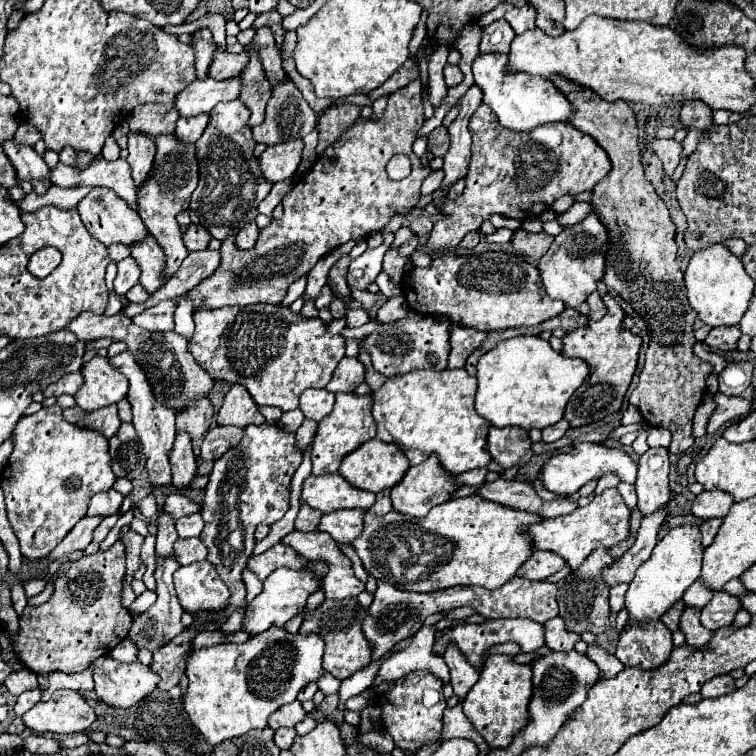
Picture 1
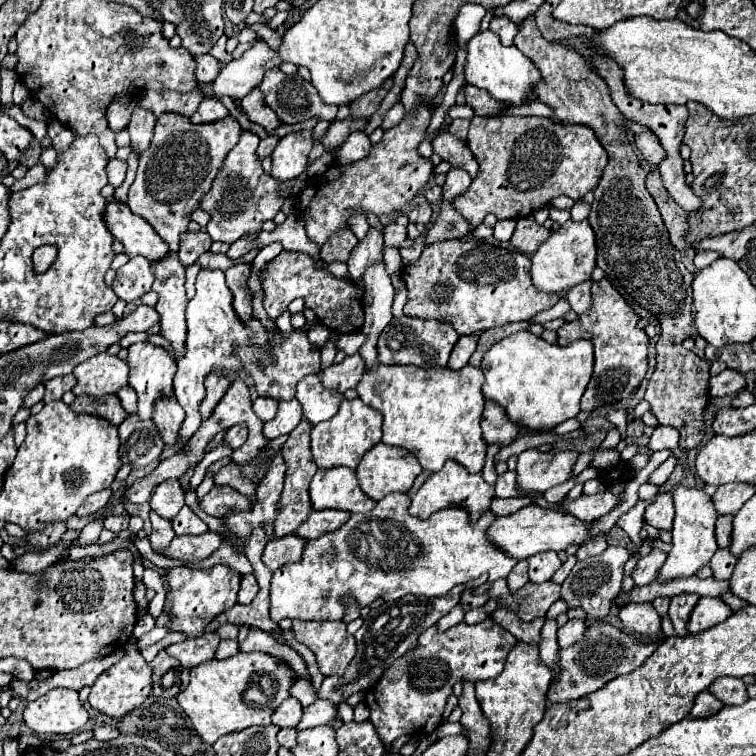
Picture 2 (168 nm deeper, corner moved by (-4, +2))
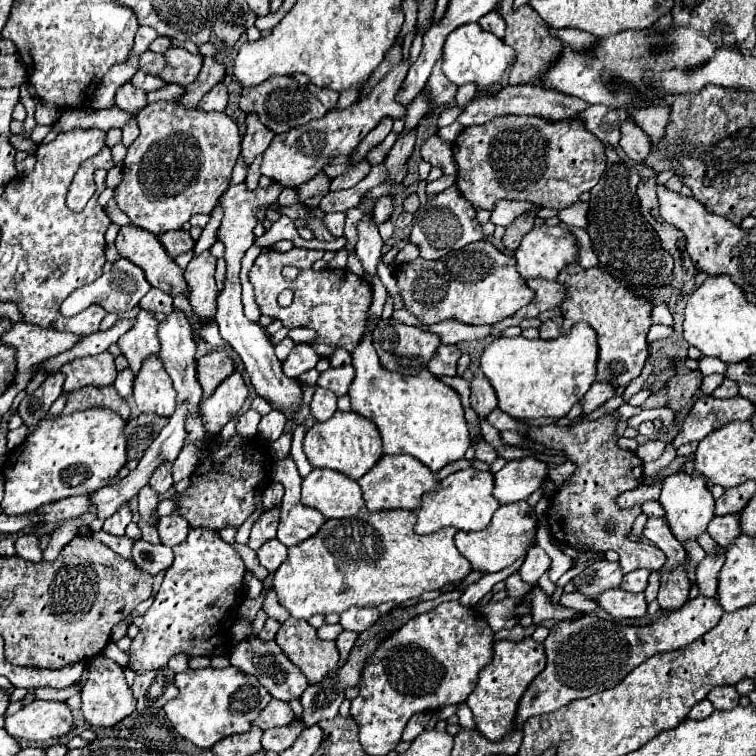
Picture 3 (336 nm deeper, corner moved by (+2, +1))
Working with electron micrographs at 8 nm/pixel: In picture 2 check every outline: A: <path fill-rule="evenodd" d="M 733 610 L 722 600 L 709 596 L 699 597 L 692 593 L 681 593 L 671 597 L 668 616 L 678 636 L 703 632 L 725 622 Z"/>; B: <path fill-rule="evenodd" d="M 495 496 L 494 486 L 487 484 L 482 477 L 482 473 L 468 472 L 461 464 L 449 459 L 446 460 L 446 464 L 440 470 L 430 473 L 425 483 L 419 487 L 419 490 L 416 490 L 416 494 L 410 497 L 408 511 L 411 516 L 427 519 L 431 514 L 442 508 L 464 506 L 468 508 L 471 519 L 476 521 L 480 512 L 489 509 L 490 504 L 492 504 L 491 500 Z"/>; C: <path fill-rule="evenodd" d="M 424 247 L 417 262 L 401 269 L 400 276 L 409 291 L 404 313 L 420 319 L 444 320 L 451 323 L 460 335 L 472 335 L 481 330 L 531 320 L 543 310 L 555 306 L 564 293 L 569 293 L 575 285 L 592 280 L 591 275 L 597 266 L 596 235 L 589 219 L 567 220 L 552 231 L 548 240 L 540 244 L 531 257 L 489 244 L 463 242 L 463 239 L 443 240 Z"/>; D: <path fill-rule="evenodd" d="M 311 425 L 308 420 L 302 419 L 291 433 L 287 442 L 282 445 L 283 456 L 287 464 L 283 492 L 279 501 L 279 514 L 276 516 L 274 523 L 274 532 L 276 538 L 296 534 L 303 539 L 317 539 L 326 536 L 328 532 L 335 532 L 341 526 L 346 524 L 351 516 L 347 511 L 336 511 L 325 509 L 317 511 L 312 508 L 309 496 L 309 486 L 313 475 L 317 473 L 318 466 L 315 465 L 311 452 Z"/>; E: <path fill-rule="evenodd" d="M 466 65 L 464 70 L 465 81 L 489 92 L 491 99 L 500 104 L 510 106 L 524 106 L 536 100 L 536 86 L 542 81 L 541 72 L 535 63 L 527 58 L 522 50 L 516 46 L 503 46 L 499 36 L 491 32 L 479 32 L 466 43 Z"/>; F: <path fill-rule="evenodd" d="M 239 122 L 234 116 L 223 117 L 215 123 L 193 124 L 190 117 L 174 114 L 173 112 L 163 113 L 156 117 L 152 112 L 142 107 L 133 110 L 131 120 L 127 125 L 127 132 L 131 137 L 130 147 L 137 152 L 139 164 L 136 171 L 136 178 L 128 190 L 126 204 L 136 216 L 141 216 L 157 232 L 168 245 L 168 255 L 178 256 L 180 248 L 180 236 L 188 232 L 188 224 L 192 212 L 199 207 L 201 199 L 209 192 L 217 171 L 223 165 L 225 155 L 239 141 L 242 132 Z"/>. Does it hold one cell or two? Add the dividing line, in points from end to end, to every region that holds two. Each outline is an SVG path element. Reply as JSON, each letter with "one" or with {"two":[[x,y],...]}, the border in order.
{"A":{"two":[[700,597],[689,612],[690,615],[686,621],[689,633]]},"B":"one","C":{"two":[[530,257],[530,277],[532,283],[541,291],[556,293],[561,297]]},"D":{"two":[[314,509],[303,521],[294,532]]},"E":"one","F":{"two":[[156,117],[150,145],[140,157]]}}

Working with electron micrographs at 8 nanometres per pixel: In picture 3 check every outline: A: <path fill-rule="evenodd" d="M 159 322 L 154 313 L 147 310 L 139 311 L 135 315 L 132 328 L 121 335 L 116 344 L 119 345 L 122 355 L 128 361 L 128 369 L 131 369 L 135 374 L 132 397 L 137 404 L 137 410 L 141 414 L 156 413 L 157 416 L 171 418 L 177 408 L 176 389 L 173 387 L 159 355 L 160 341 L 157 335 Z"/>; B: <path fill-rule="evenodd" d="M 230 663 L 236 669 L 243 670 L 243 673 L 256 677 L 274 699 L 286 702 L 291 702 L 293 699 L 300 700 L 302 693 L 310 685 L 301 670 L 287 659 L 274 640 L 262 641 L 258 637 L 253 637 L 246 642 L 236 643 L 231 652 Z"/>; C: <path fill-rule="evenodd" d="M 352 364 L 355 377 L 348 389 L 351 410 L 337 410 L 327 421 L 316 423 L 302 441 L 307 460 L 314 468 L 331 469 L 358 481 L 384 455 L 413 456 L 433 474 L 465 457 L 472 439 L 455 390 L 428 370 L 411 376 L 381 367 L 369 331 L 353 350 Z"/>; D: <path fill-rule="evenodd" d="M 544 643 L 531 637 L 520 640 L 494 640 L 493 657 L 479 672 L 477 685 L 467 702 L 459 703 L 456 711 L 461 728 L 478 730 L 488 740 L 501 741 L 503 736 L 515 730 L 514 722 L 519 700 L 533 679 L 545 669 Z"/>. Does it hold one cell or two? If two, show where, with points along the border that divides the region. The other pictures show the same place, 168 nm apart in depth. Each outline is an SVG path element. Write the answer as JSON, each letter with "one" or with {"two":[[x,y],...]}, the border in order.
{"A":{"two":[[158,355],[155,352],[149,355],[135,374]]},"B":"one","C":{"two":[[351,410],[353,409],[362,414],[376,426],[384,454]]},"D":{"two":[[466,702],[472,716],[478,729]]}}

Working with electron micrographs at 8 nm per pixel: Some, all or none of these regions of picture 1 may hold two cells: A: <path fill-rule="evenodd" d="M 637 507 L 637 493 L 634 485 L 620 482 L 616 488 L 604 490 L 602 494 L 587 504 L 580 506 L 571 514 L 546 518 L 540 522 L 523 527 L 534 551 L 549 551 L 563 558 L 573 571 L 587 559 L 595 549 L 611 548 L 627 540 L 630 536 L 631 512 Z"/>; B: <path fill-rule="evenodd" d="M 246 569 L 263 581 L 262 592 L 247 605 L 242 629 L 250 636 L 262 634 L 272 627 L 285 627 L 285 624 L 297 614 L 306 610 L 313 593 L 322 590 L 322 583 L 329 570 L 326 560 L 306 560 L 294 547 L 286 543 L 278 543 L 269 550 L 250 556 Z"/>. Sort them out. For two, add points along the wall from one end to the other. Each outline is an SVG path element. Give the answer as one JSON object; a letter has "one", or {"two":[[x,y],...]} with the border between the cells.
{"A":{"two":[[616,486],[618,493],[630,512]]},"B":{"two":[[308,561],[302,569],[298,570],[284,566],[277,567],[263,581]]}}

